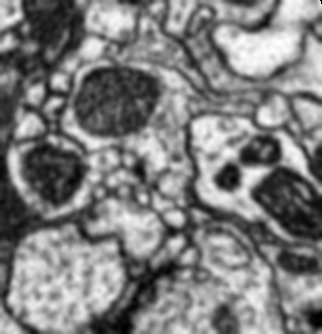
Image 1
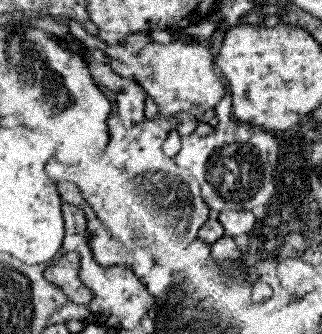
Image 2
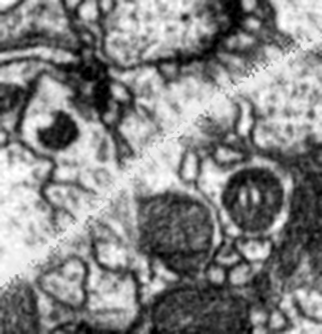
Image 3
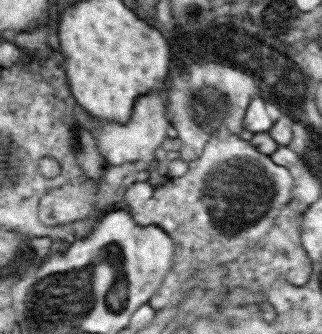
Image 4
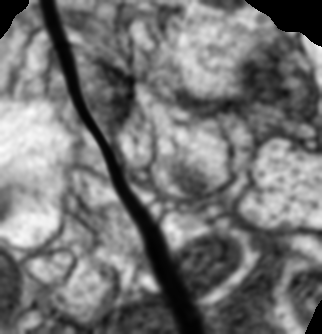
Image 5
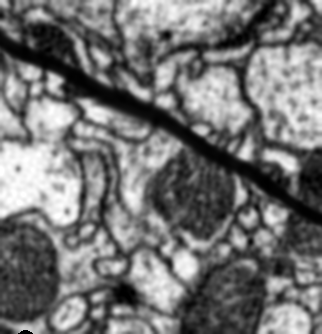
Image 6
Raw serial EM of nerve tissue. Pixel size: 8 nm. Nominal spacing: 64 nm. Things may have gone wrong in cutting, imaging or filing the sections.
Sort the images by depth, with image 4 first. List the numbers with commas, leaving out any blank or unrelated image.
4, 1, 6, 2, 3, 5

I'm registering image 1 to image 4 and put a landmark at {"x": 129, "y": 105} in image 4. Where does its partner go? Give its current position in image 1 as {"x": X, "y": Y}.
{"x": 99, "y": 241}

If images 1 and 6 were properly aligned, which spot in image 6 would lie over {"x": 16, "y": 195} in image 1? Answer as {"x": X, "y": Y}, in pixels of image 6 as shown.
{"x": 301, "y": 187}

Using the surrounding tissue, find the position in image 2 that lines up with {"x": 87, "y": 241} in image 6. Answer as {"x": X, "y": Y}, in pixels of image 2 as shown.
{"x": 64, "y": 271}

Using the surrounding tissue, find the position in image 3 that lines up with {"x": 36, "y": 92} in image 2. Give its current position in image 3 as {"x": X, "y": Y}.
{"x": 46, "y": 121}

